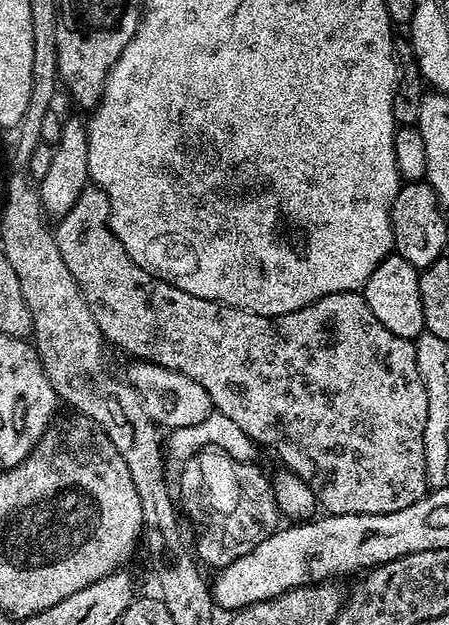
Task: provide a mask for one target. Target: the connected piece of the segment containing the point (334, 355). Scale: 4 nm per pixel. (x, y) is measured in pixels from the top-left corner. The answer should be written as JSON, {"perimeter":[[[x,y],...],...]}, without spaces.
{"perimeter":[[[94,187],[84,189],[83,194],[77,199],[77,203],[73,203],[73,207],[69,207],[66,215],[58,218],[57,224],[54,226],[53,232],[55,235],[55,242],[57,243],[57,251],[61,251],[61,259],[65,259],[65,267],[69,267],[69,275],[73,275],[73,279],[77,279],[77,287],[81,291],[81,295],[85,299],[85,303],[89,303],[89,311],[93,311],[93,319],[97,319],[97,327],[103,332],[104,338],[108,342],[111,341],[119,349],[124,349],[128,353],[128,358],[138,359],[140,361],[151,361],[154,365],[160,365],[166,369],[175,369],[181,375],[189,375],[189,379],[193,379],[197,383],[201,383],[201,387],[205,387],[205,391],[209,391],[209,399],[212,406],[221,415],[229,415],[229,419],[233,419],[233,423],[237,423],[237,427],[241,427],[241,431],[245,431],[245,435],[249,435],[255,440],[256,445],[262,447],[264,450],[272,449],[281,460],[284,461],[286,468],[290,472],[295,473],[306,483],[315,496],[316,502],[320,506],[327,508],[324,509],[328,514],[336,513],[337,515],[385,515],[393,511],[401,511],[401,507],[413,507],[413,503],[417,503],[417,499],[427,496],[429,486],[427,484],[427,468],[425,467],[425,419],[429,415],[429,395],[425,391],[425,383],[421,379],[421,371],[417,367],[417,355],[415,354],[414,340],[406,337],[398,337],[393,335],[393,331],[389,331],[389,327],[381,327],[381,323],[377,320],[377,315],[373,315],[373,311],[369,311],[369,303],[365,303],[362,292],[356,291],[353,293],[334,293],[333,295],[325,295],[321,299],[317,299],[313,303],[309,303],[305,307],[301,307],[292,313],[286,313],[280,317],[262,317],[256,313],[250,313],[244,309],[238,309],[232,305],[222,305],[220,301],[210,301],[209,299],[201,299],[197,295],[189,295],[185,291],[181,291],[177,287],[173,287],[169,283],[165,283],[161,279],[157,279],[153,275],[149,275],[149,271],[145,271],[141,267],[137,267],[137,263],[133,263],[133,259],[129,259],[129,255],[125,251],[125,247],[121,243],[121,239],[117,239],[117,235],[113,235],[110,225],[107,220],[109,219],[109,199],[101,190]]]}

